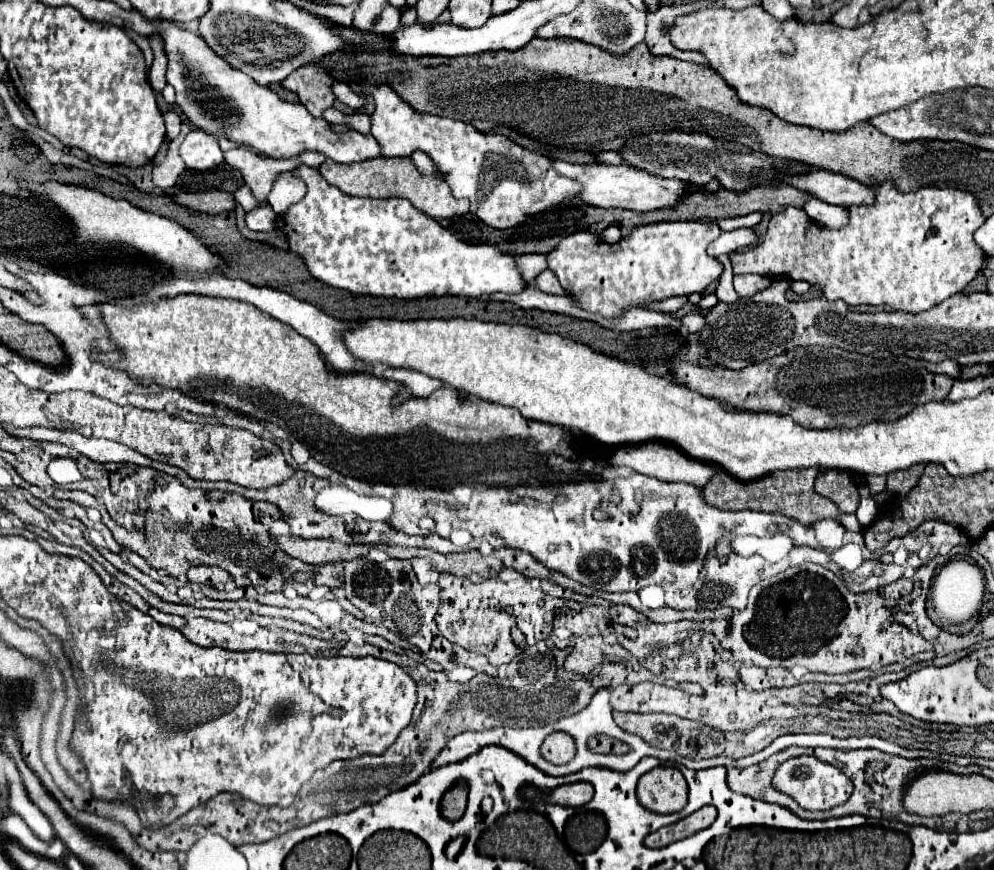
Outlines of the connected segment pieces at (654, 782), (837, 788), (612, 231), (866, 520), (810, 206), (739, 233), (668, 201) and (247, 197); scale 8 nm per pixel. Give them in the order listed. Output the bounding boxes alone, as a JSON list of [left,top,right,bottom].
[[637,767,687,813],[773,755,853,811],[601,223,621,243],[857,485,881,527],[805,199,849,227],[707,227,759,257],[553,161,687,211],[233,185,255,211]]

